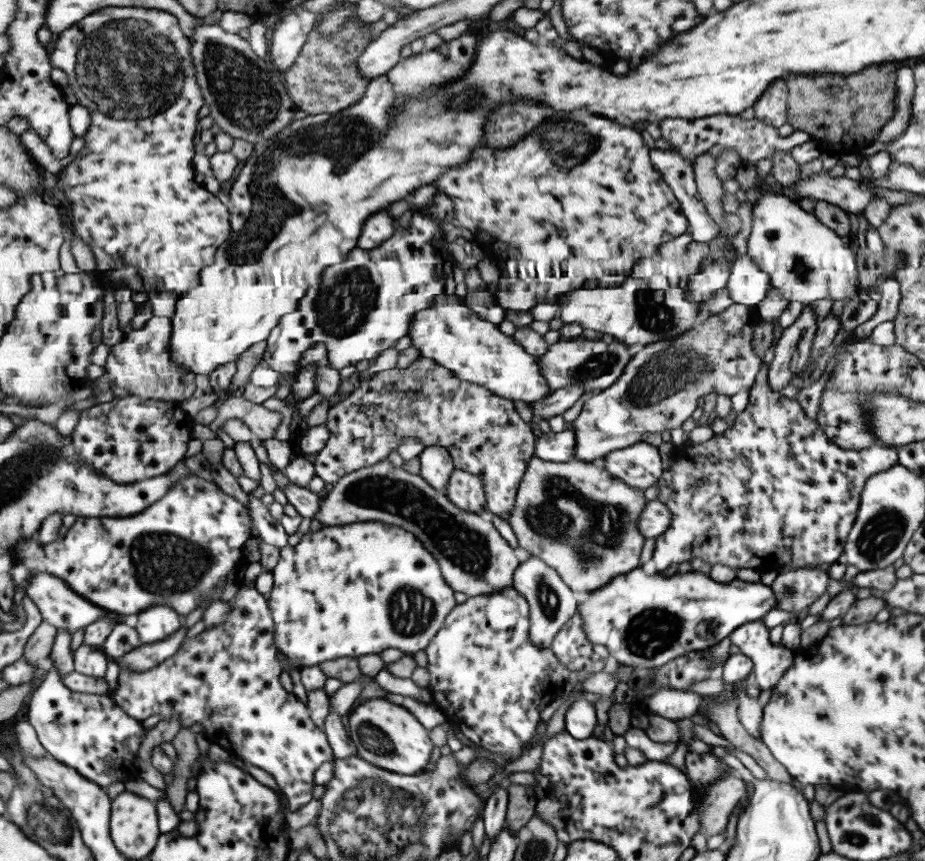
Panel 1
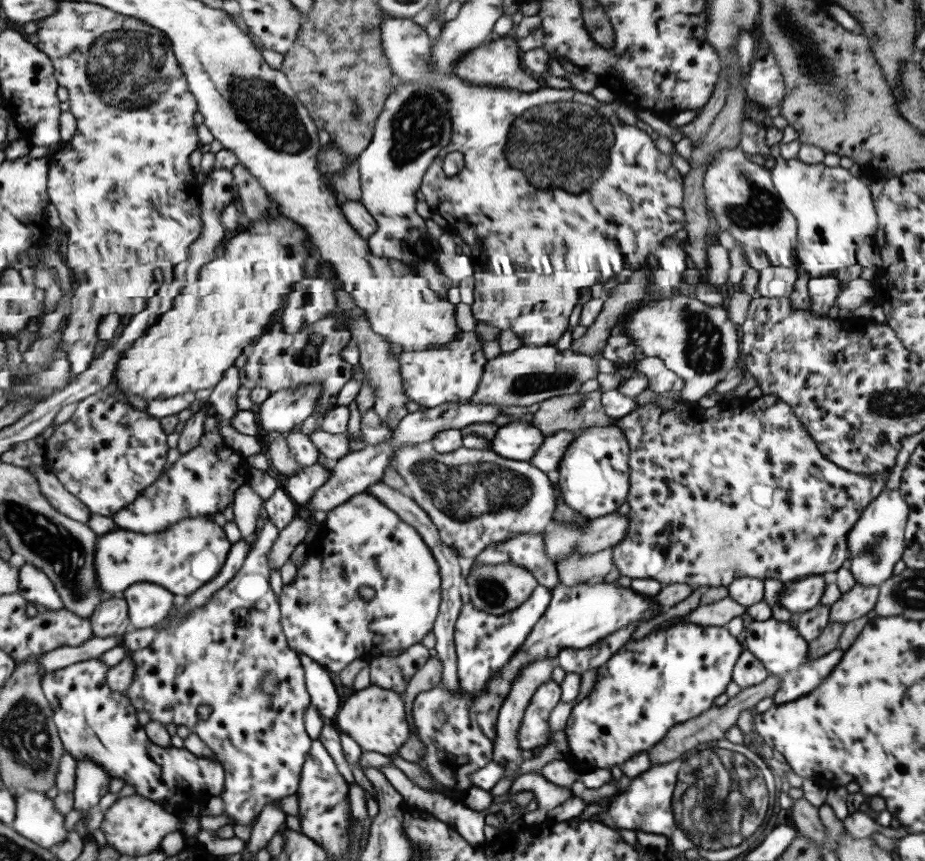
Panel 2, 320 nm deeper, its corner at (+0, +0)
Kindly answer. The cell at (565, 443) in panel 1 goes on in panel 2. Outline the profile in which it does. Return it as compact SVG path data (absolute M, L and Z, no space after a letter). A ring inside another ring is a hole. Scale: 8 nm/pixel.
M513 421L497 428L490 440L490 450L513 461L529 461L543 440L544 433L524 421Z

